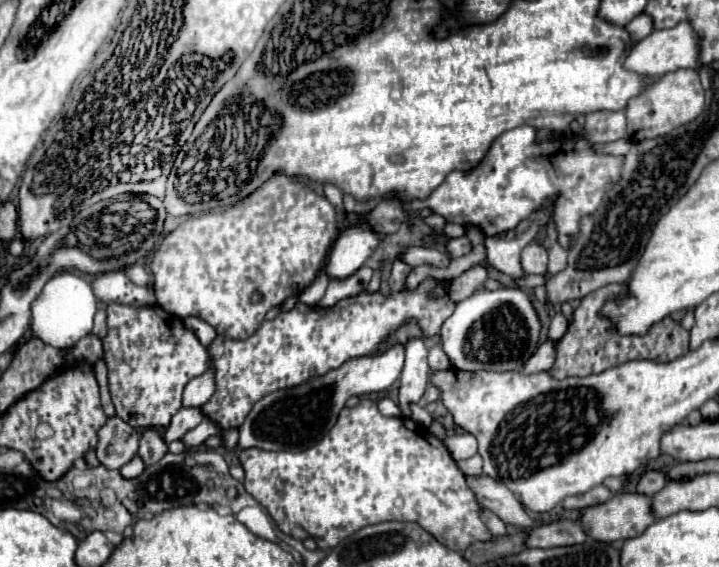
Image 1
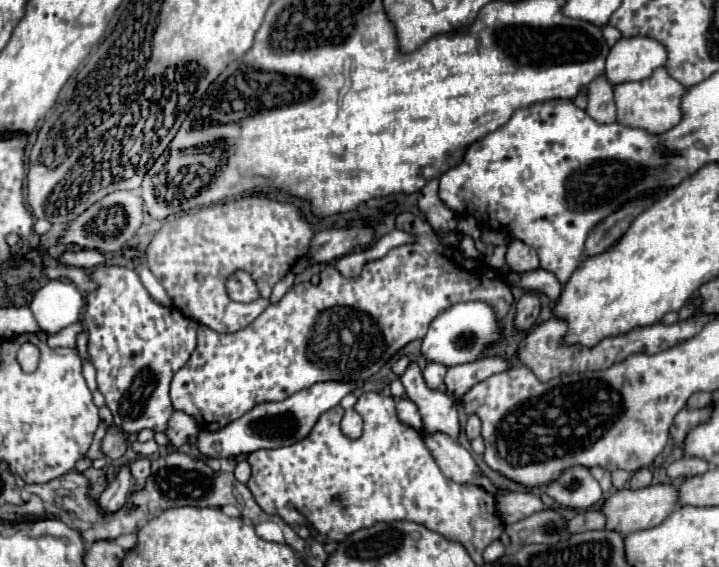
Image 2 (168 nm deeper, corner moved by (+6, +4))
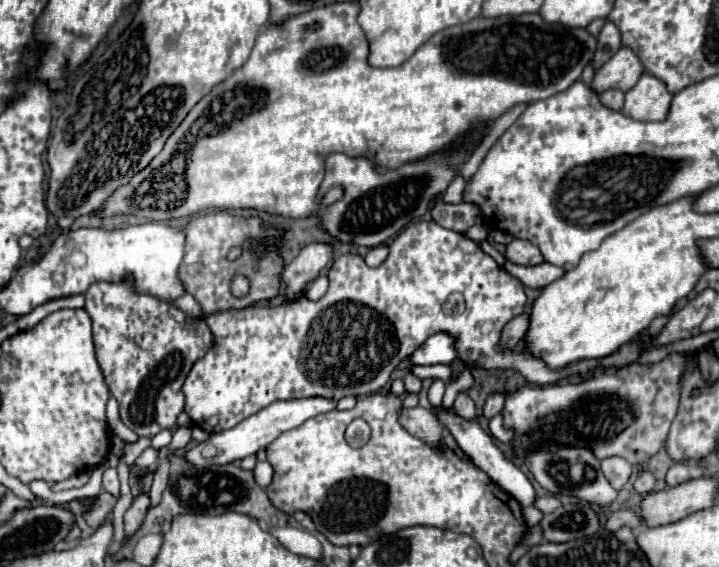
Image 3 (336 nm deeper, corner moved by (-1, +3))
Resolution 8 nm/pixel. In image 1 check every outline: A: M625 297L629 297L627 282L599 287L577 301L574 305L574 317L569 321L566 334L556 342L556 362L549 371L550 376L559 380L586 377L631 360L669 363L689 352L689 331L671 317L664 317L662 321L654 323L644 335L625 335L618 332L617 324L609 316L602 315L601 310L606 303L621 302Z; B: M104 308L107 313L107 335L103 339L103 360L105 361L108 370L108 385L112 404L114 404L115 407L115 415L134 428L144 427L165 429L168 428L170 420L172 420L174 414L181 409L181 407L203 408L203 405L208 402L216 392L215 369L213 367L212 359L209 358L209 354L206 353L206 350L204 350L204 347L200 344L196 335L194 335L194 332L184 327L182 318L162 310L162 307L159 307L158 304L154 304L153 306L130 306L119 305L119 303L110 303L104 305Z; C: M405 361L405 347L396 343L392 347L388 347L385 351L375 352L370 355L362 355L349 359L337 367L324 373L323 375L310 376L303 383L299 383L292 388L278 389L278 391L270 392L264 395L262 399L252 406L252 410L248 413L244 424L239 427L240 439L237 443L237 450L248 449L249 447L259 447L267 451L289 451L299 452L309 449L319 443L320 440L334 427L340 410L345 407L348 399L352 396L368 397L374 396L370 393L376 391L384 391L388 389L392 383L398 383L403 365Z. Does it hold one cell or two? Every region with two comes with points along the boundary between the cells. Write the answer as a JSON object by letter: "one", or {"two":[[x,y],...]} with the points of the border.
{"A":"one","B":{"two":[[208,357],[206,359],[206,369],[185,385],[181,401],[183,405]]},"C":"one"}

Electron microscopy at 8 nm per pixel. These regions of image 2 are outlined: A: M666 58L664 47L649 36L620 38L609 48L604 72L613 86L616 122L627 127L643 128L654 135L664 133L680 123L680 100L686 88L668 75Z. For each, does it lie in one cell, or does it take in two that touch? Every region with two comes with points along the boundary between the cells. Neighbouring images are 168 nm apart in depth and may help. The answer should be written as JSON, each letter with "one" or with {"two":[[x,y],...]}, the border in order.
{"A":{"two":[[664,67],[658,66],[648,76],[640,80],[619,82],[613,86]]}}

